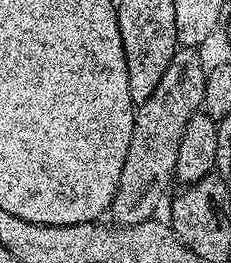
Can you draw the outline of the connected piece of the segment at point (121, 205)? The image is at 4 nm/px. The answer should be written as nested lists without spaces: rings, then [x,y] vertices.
[[[178,47],[151,97],[136,106],[131,147],[127,147],[127,160],[123,162],[123,175],[119,175],[119,187],[111,210],[111,217],[117,220],[114,222],[118,226],[154,220],[161,200],[170,196],[169,184],[175,181],[175,163],[179,159],[183,131],[187,131],[187,123],[202,112],[205,104],[207,65],[201,62],[199,54],[196,48]]]

